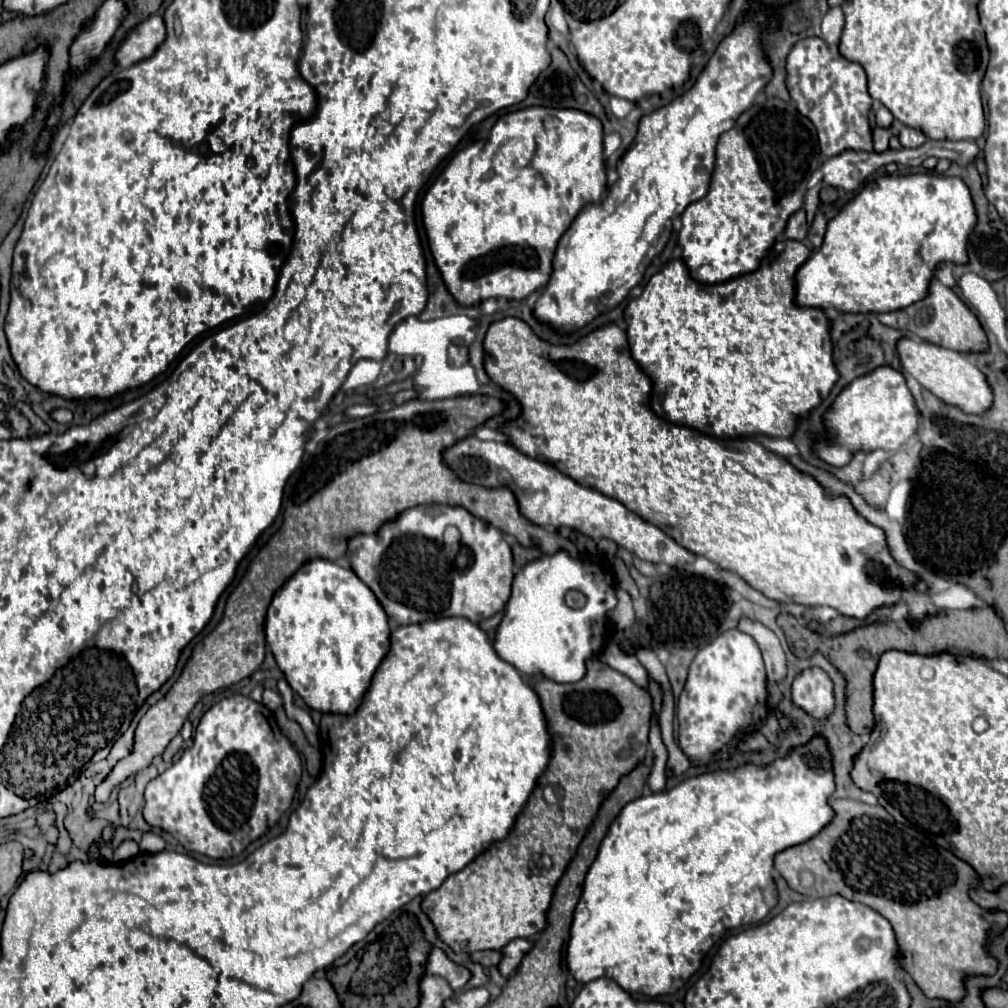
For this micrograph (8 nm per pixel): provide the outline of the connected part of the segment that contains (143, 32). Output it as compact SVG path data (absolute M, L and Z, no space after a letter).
M160 14L146 18L138 24L126 40L116 48L116 64L120 68L130 68L146 58L150 58L166 40L166 24Z

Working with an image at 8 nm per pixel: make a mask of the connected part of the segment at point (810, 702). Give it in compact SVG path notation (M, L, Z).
M806 668L802 670L792 686L792 704L816 720L826 720L832 716L836 698L834 698L834 682L822 668Z

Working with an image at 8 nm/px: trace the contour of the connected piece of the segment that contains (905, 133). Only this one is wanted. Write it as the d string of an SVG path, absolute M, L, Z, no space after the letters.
M900 126L900 142L902 142L904 148L918 148L926 142L926 136L924 136L922 130Z

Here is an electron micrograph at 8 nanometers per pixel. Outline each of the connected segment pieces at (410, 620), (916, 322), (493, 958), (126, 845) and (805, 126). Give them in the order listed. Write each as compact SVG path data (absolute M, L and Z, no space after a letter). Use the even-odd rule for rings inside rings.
M414 506L408 508L394 520L394 524L384 524L374 536L356 536L348 544L348 560L354 574L376 594L384 606L392 626L422 624L428 620L438 620L444 616L462 616L470 622L482 622L504 610L514 578L514 558L512 548L504 540L502 532L488 524L486 520L470 514L460 506ZM446 526L456 526L462 534L458 544L444 544L442 534Z
M934 280L934 284L930 284L930 296L926 296L924 300L896 310L896 312L888 312L888 314L878 314L878 320L890 328L896 330L906 330L910 334L920 336L922 340L948 348L948 350L956 350L956 352L976 352L982 354L986 352L988 346L988 336L984 332L984 328L980 326L978 318L968 310L968 306L954 294L954 290L942 286L938 280Z
M486 950L486 952L476 952L472 954L472 960L484 964L484 966L496 966L502 960L502 952L498 950Z
M126 840L114 850L114 864L120 864L120 862L126 862L126 860L134 858L138 852L140 852L138 844L132 842L132 840Z
M766 98L740 114L736 124L724 132L716 146L716 164L708 194L690 204L682 214L680 248L690 276L706 286L722 284L732 278L756 272L760 262L770 254L776 236L784 234L788 218L804 204L808 180L820 168L820 144L814 124L792 104L780 98Z

